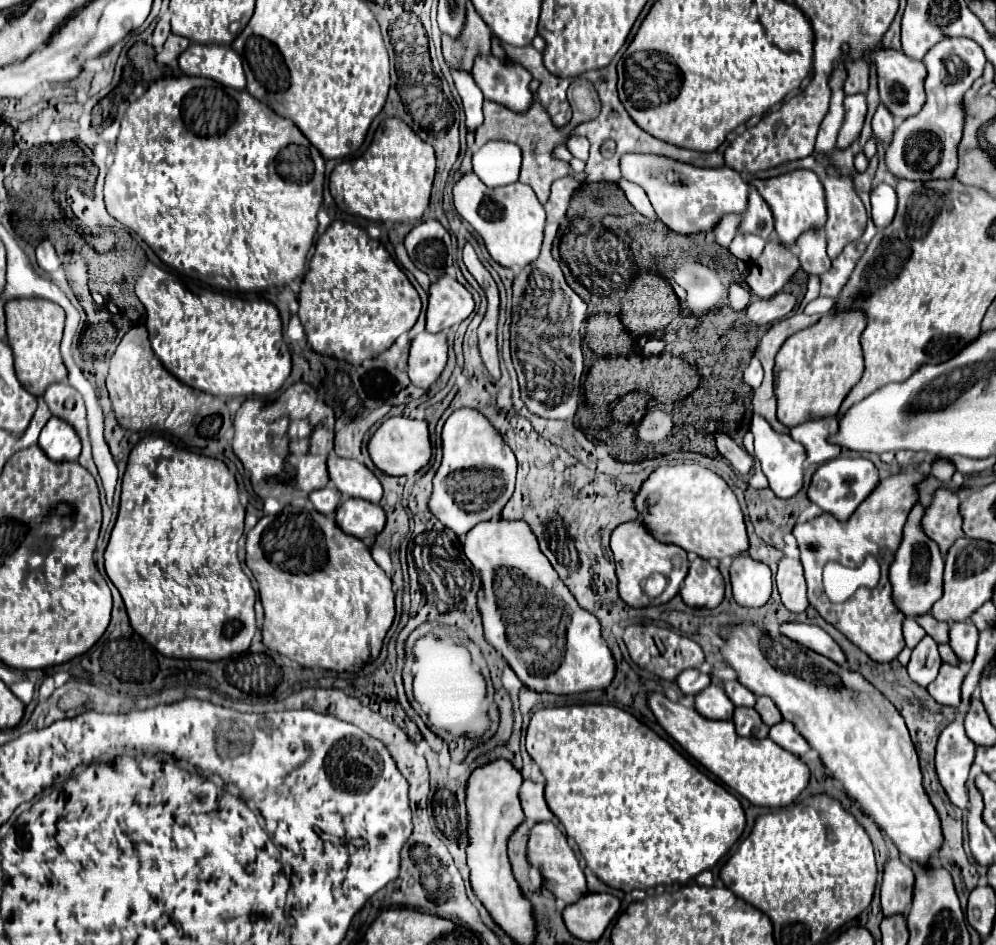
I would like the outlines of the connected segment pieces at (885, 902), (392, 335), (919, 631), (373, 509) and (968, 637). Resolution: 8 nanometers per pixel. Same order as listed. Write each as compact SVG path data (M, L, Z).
M890 857L884 865L884 877L880 887L884 915L886 917L906 915L912 905L912 891L914 891L912 867L898 857Z
M334 221L318 239L310 271L300 285L298 317L306 329L310 347L328 357L360 365L364 359L374 359L384 353L402 333L408 333L422 309L422 301L406 273L396 265L392 255L380 241L374 241L360 227L346 221Z
M904 619L904 625L902 625L902 631L904 631L904 639L906 639L906 647L914 649L918 645L918 641L926 635L926 631L914 621L914 619Z
M346 499L342 505L338 505L336 521L344 533L366 539L376 537L384 529L386 515L380 505L362 499Z
M950 621L950 647L954 653L964 661L970 663L976 653L976 643L978 643L978 629L972 623L958 623Z

